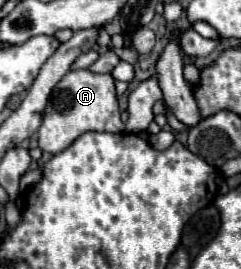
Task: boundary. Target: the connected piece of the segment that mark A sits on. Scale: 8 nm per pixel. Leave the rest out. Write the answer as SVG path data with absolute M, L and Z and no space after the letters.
M88 68L66 72L64 78L54 86L50 102L46 104L38 130L38 144L44 152L58 154L86 132L124 132L118 110L116 86L110 72L96 74Z

